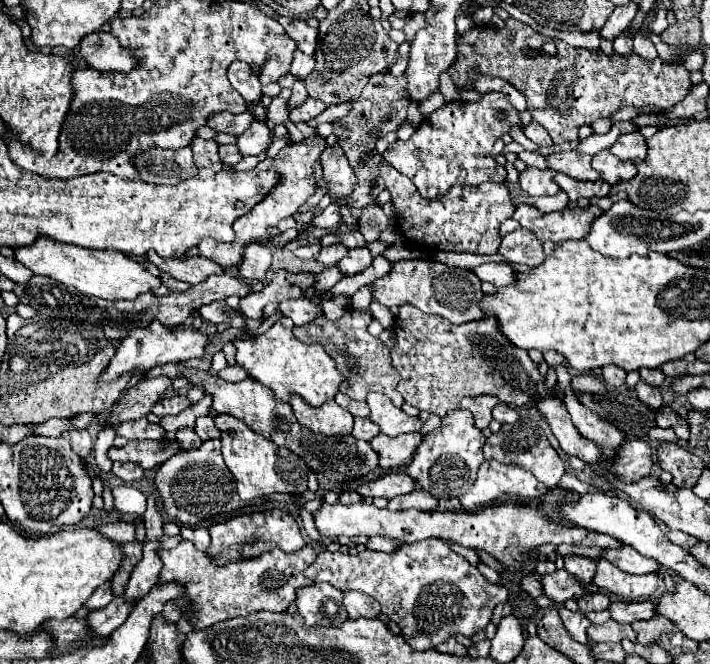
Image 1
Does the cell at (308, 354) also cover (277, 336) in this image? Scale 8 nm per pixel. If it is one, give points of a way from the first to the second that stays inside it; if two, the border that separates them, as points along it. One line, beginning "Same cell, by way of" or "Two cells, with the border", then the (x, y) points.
Same cell, by way of (306, 358), (296, 349)

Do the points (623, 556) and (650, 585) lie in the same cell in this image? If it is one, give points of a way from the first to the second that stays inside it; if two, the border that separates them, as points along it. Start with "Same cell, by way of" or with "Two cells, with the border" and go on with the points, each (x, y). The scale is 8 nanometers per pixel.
Two cells, with the border (601, 557), (617, 565), (622, 571), (632, 575), (657, 574)

